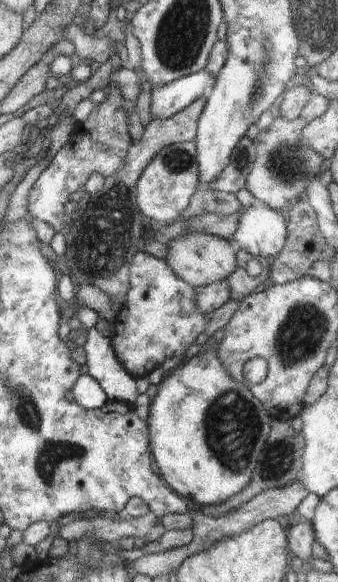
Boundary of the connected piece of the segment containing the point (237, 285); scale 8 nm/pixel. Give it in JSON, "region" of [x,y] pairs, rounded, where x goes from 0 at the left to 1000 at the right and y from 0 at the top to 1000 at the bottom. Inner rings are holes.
{"region":[[[707,428],[698,435],[698,466],[669,478],[680,493],[680,512],[716,517],[740,507],[772,486],[793,486],[802,457],[778,442],[757,442]]]}

